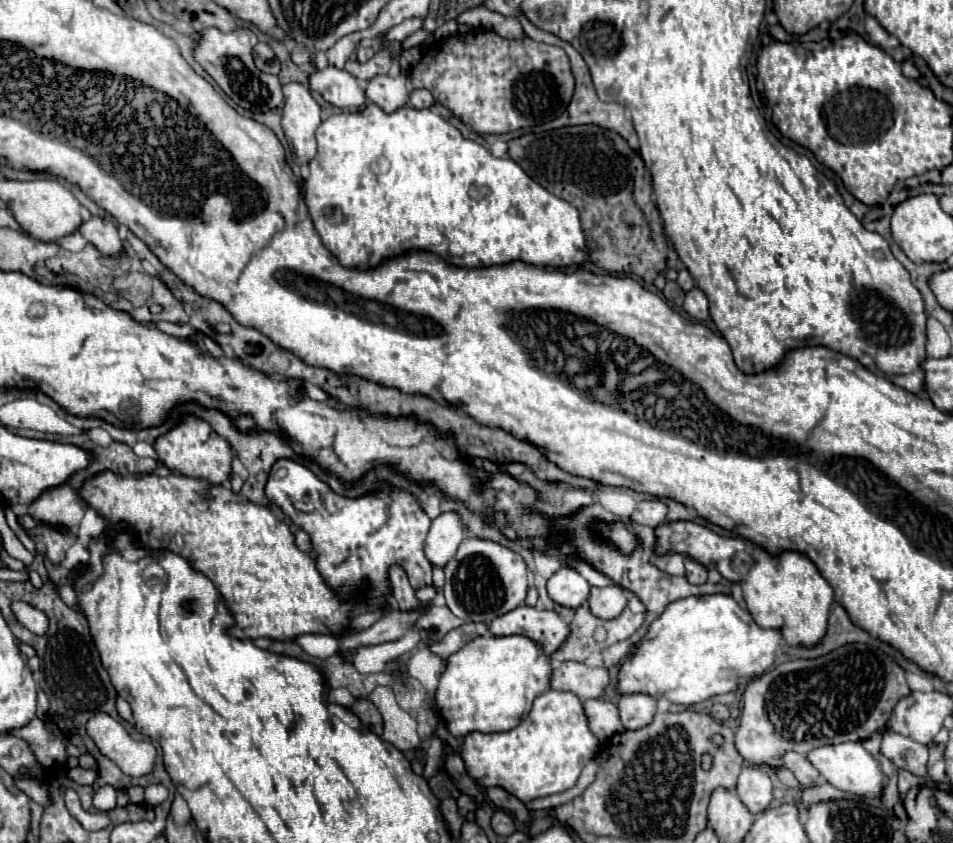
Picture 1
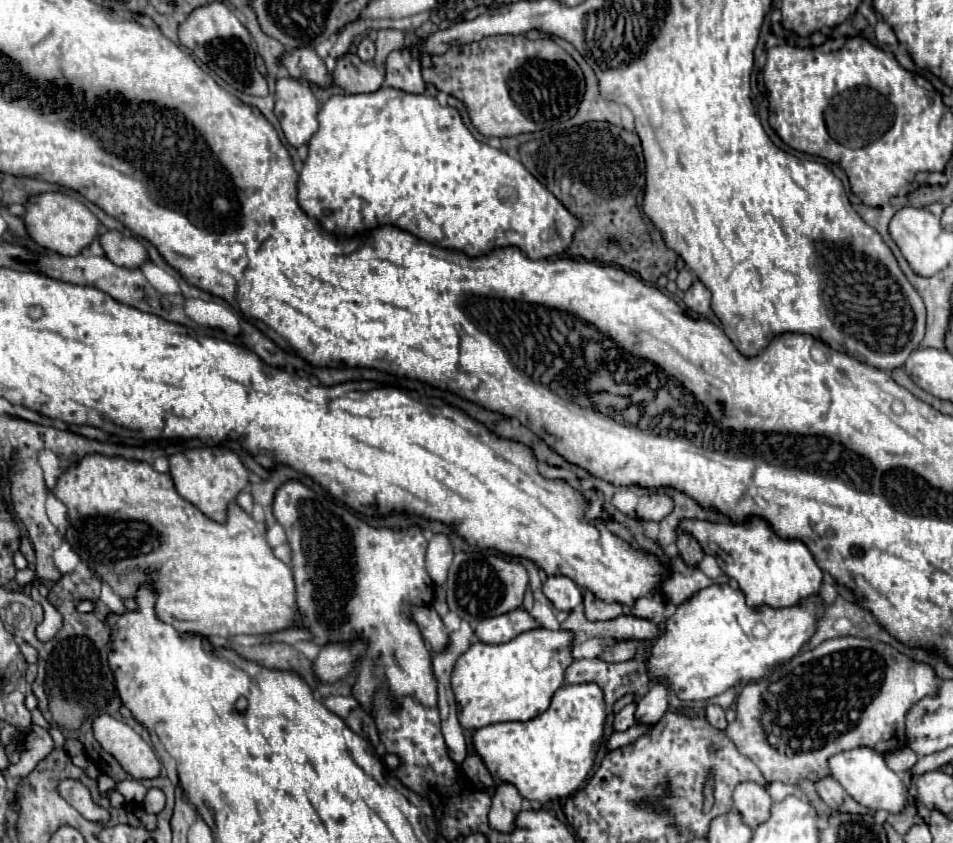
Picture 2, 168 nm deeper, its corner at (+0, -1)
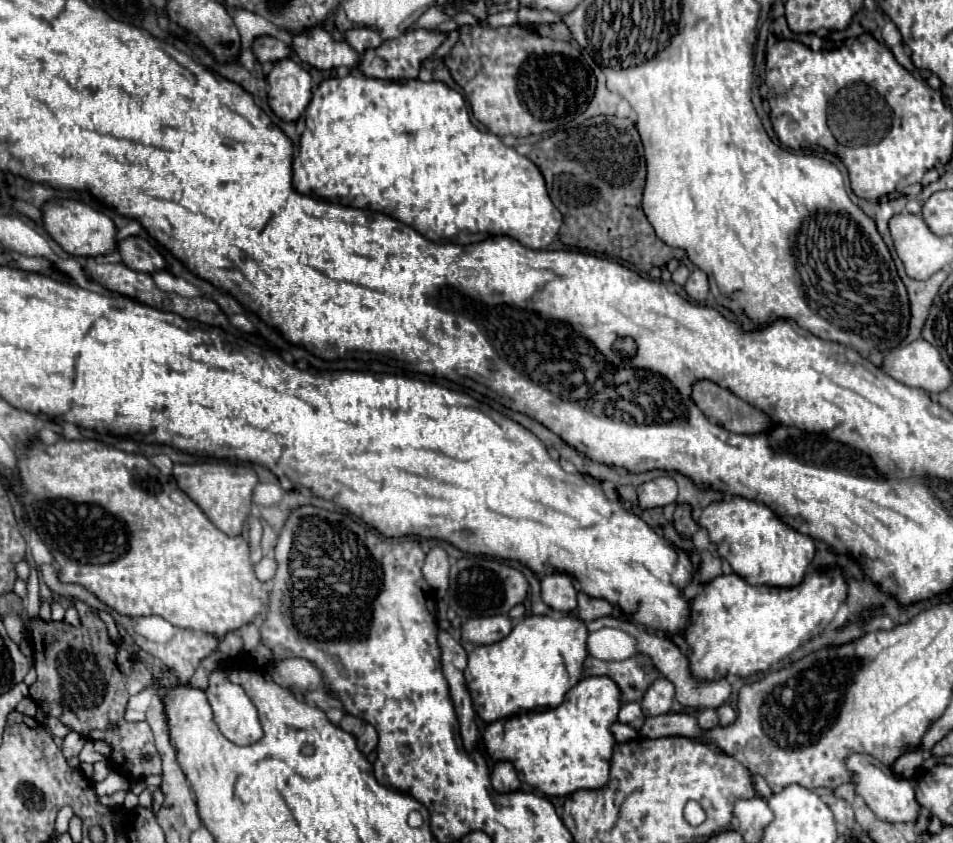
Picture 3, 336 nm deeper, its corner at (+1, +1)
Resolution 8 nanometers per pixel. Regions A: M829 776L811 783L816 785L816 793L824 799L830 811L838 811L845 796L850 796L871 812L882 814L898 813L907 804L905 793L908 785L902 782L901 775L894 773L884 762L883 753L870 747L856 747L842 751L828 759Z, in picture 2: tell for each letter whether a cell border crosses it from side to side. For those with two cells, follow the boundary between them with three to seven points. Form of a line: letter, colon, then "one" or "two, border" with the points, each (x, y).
A: two, border (829, 776), (844, 789), (847, 795)

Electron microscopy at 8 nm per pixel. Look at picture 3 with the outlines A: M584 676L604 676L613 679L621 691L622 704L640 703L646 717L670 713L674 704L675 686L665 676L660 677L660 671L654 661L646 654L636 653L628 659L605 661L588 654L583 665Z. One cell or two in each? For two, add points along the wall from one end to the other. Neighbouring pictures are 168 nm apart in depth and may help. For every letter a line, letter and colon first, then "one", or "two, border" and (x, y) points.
A: two, border (660, 677), (644, 692), (640, 702)

